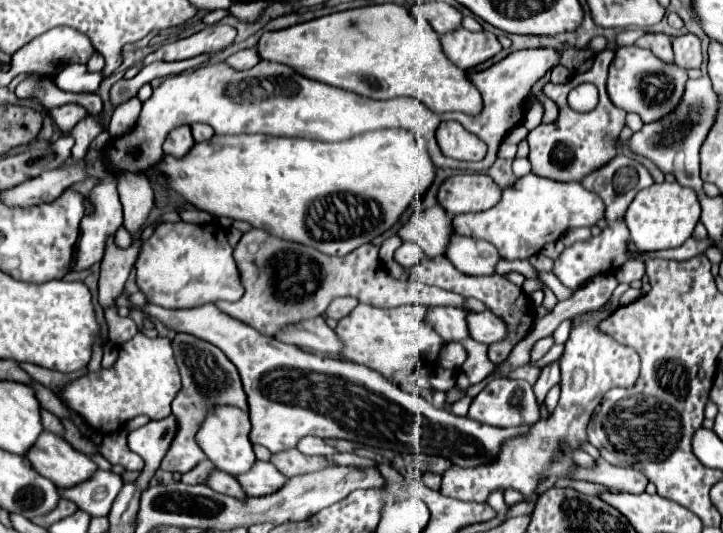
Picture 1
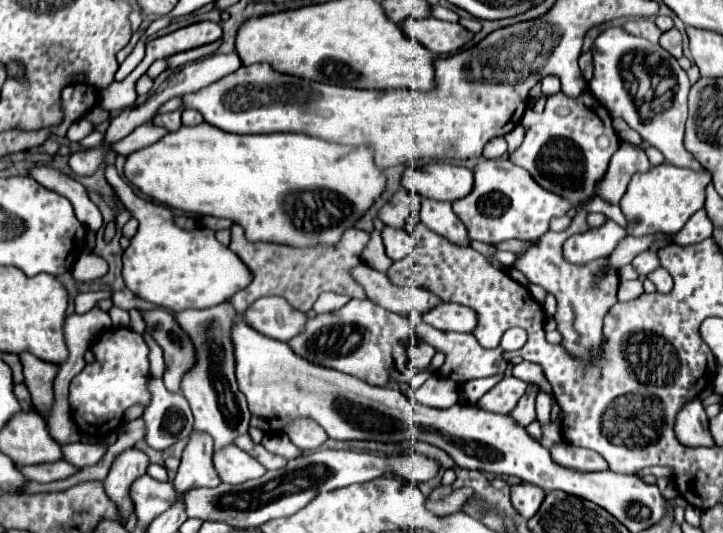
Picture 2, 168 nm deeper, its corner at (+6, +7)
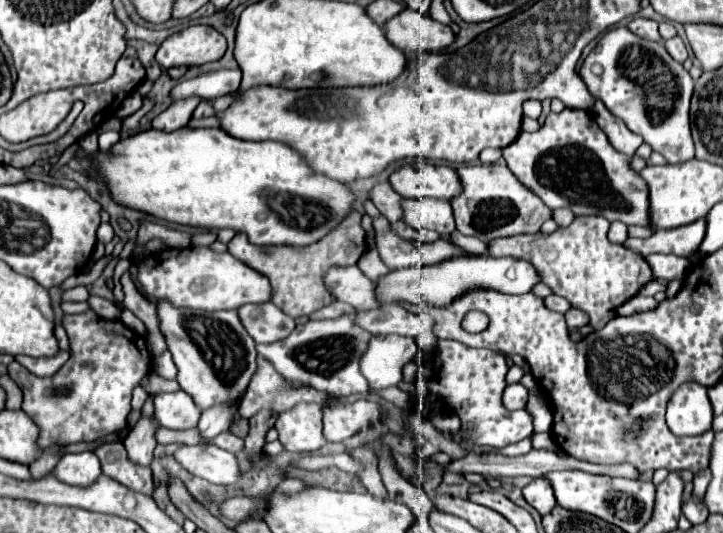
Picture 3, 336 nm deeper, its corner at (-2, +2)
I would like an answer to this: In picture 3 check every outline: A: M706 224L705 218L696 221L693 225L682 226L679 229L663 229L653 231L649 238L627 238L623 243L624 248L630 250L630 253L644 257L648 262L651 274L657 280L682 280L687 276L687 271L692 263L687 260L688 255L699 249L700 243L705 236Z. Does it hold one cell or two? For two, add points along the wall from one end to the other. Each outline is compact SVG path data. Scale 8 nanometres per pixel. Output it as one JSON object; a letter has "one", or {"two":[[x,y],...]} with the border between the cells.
{"A":{"two":[[686,257],[657,252],[644,258]]}}

